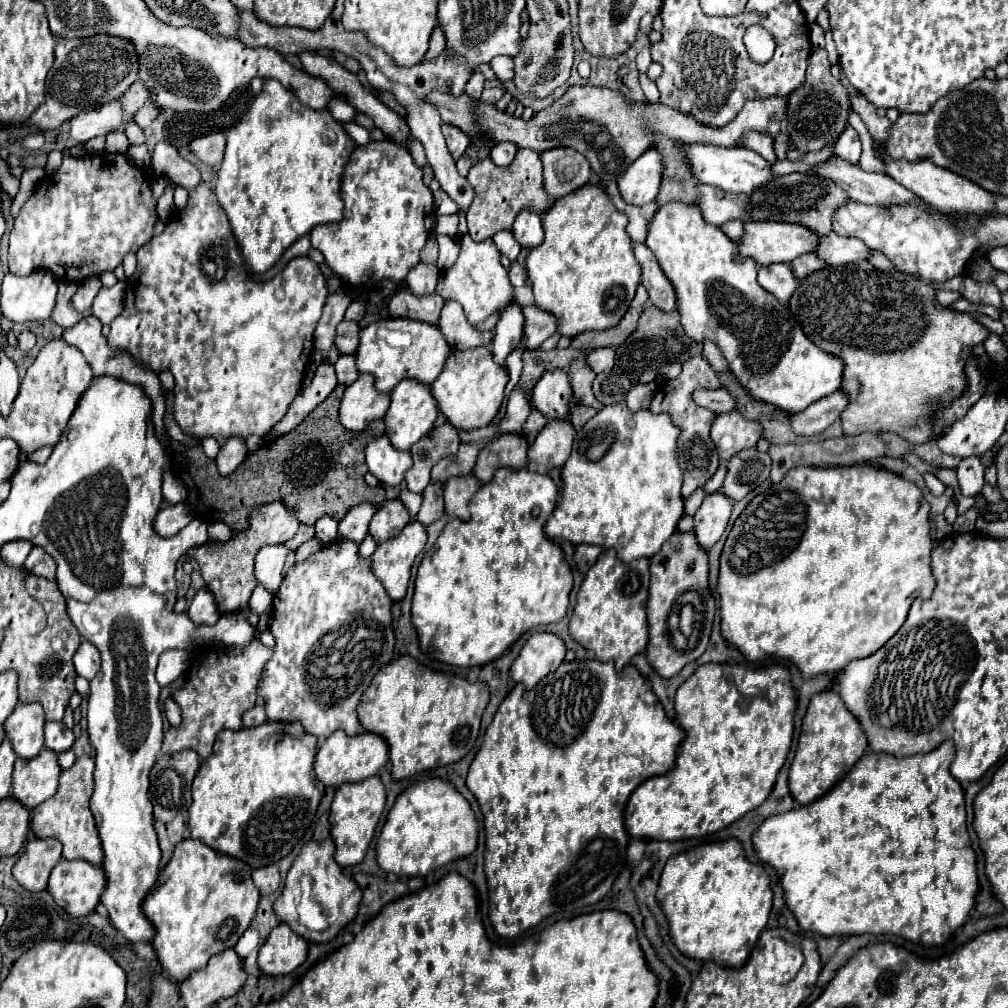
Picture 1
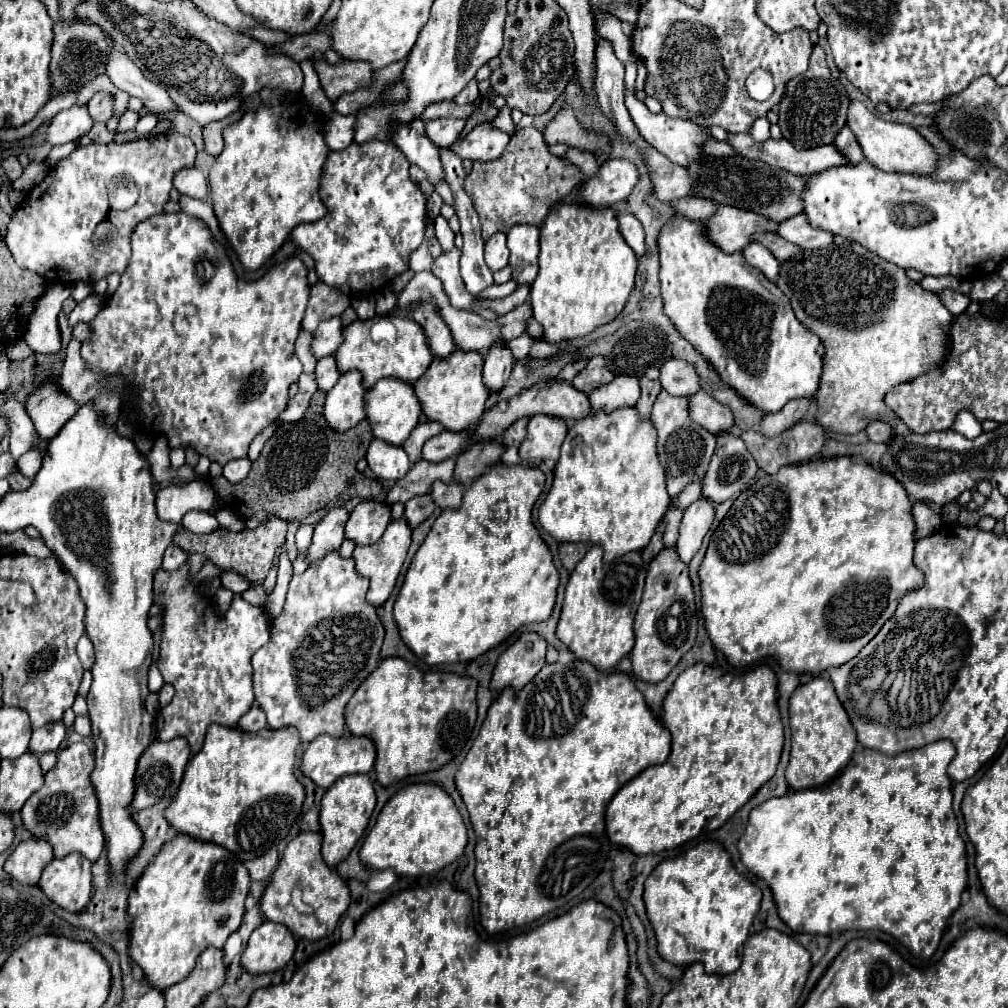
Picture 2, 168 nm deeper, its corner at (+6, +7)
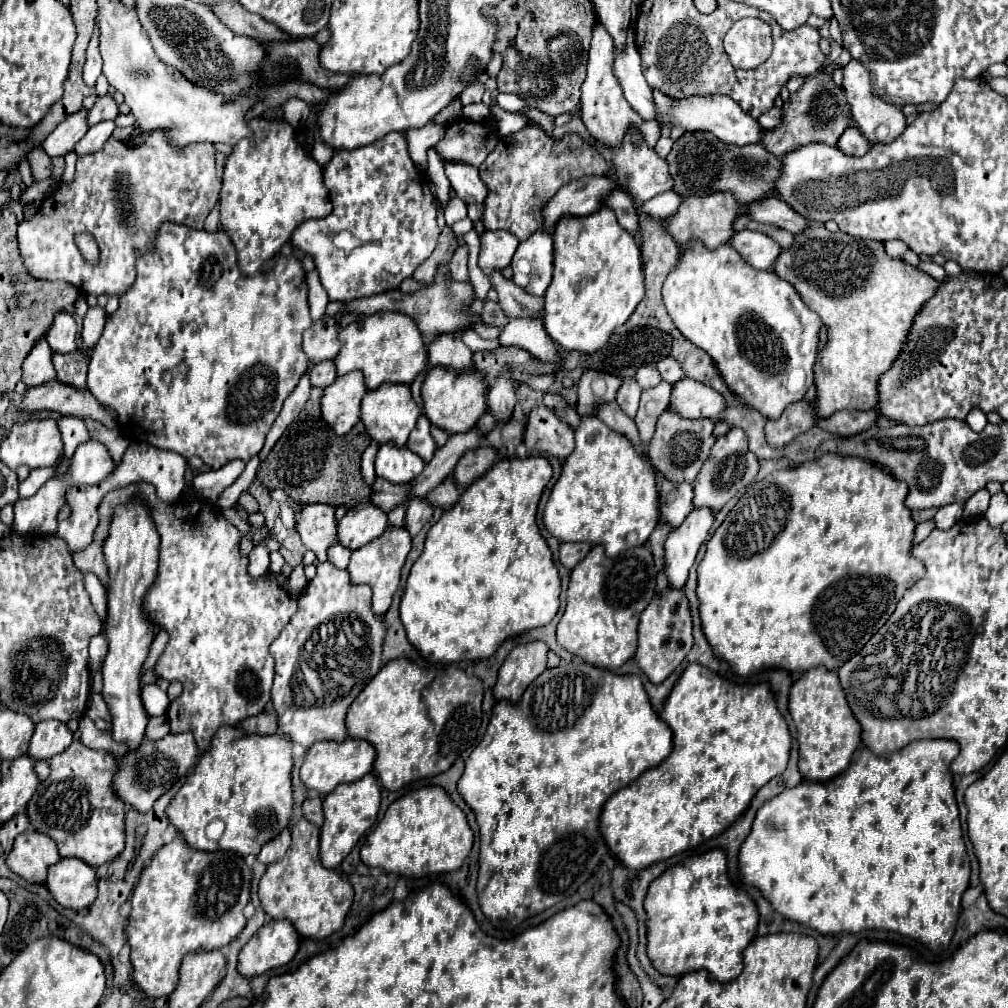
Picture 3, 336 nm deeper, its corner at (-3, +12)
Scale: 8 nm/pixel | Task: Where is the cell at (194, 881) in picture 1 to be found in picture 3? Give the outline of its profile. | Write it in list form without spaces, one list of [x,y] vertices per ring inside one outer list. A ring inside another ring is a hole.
[[[182,835],[172,843],[164,845],[152,859],[152,863],[142,871],[140,881],[132,891],[132,911],[128,917],[128,945],[132,947],[130,961],[134,969],[134,983],[152,999],[168,997],[180,977],[180,963],[186,953],[212,951],[226,947],[246,925],[244,907],[250,901],[250,879],[252,871],[238,853],[230,851],[198,851],[188,847]]]

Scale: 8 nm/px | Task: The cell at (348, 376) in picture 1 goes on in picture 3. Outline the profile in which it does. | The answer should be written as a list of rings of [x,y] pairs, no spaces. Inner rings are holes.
[[[326,359],[326,361],[322,361],[322,363],[318,363],[310,369],[310,381],[312,381],[314,387],[324,389],[324,387],[332,385],[336,381],[336,377],[338,377],[336,375],[336,365],[334,365],[332,359]]]

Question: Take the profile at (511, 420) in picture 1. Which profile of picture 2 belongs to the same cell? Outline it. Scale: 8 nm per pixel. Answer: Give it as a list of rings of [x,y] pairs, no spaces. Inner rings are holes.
[[[443,430],[423,446],[423,458],[427,462],[441,462],[463,452],[469,444],[469,432],[449,432]]]

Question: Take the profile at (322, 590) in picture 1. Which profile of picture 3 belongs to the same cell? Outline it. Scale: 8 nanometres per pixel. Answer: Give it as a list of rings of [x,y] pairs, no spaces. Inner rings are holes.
[[[330,561],[316,565],[316,577],[308,581],[304,593],[298,599],[298,611],[290,619],[290,623],[282,629],[282,633],[270,645],[270,653],[276,661],[274,669],[274,685],[272,685],[272,705],[278,715],[280,731],[292,737],[294,743],[304,747],[314,745],[314,741],[344,741],[348,737],[346,729],[346,713],[358,693],[366,687],[366,683],[380,671],[382,665],[382,637],[386,637],[386,623],[382,615],[374,615],[372,605],[372,591],[368,585],[354,585],[346,569],[334,567]],[[308,669],[318,673],[322,683],[320,689],[312,689],[308,681]]]

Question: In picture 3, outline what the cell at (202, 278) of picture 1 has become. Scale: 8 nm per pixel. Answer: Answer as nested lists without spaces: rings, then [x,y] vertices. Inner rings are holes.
[[[178,223],[160,225],[152,249],[136,259],[136,281],[120,297],[120,307],[112,315],[108,315],[106,327],[98,343],[94,345],[94,353],[88,367],[88,389],[102,405],[112,407],[120,415],[118,423],[124,435],[136,441],[150,443],[158,449],[180,453],[184,455],[184,459],[198,455],[212,469],[220,469],[232,459],[248,461],[252,455],[256,455],[262,449],[266,433],[270,431],[274,419],[278,417],[284,399],[294,391],[298,379],[308,371],[310,365],[308,357],[302,353],[302,333],[312,325],[310,311],[308,311],[308,285],[306,285],[306,273],[302,269],[302,263],[296,257],[280,257],[274,269],[248,277],[240,273],[236,261],[238,259],[236,259],[234,245],[218,243],[216,233],[208,233],[206,229],[202,231],[190,229]]]

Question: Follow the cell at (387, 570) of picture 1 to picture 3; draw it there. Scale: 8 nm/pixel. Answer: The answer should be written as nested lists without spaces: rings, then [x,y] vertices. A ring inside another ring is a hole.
[[[388,527],[378,539],[362,545],[352,553],[348,573],[352,577],[352,583],[366,583],[372,587],[372,611],[376,615],[384,615],[386,609],[392,603],[392,597],[400,583],[400,569],[406,563],[406,557],[410,553],[410,533],[406,533],[404,527]]]

